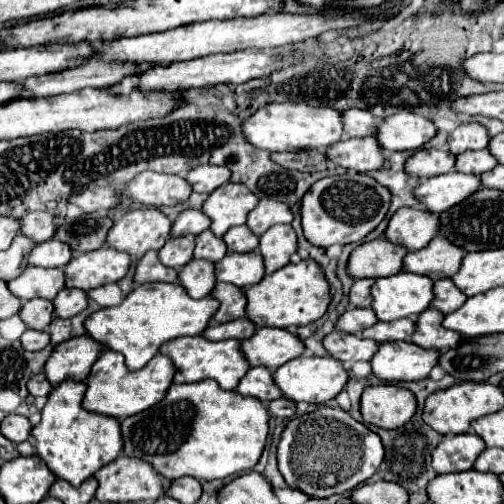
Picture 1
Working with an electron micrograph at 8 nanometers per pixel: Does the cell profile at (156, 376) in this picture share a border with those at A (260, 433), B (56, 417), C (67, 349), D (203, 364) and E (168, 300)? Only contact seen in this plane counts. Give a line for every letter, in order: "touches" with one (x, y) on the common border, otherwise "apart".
A: touches (149, 407)
B: touches (95, 411)
C: touches (94, 363)
D: touches (172, 363)
E: touches (124, 359)

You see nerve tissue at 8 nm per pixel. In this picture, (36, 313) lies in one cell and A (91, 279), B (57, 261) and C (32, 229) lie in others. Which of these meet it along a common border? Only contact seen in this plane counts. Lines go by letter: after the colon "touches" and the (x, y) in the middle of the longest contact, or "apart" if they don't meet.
A: apart
B: apart
C: apart

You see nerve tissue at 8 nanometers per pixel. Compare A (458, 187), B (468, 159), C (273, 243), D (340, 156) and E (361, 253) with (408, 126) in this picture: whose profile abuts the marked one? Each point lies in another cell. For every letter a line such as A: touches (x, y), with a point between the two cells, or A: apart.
A: apart
B: apart
C: apart
D: touches (379, 143)
E: apart

